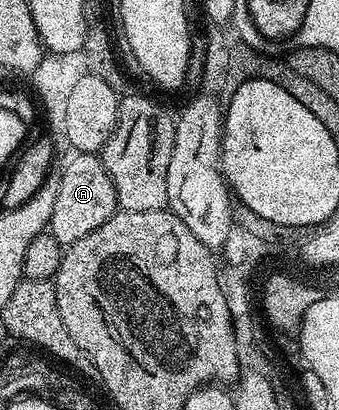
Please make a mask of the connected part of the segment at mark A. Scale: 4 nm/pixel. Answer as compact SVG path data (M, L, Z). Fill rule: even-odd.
M79 152L70 155L70 160L62 166L57 176L59 194L55 194L55 210L51 210L48 231L63 246L79 242L91 230L103 226L107 218L117 211L117 195L115 186L101 164L100 155L91 152Z

